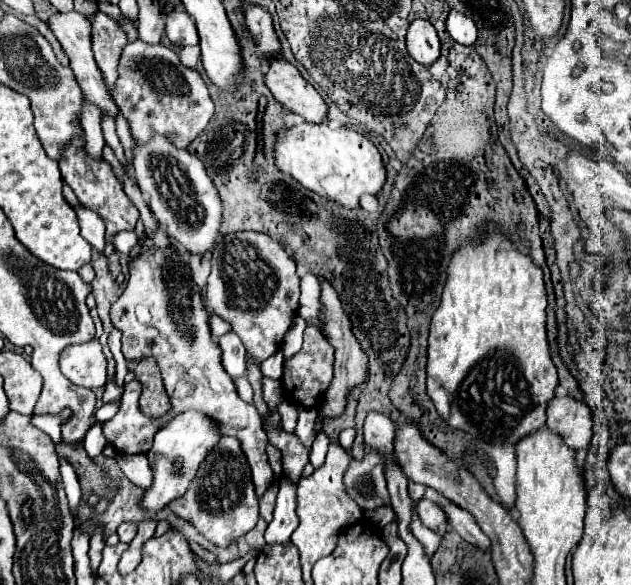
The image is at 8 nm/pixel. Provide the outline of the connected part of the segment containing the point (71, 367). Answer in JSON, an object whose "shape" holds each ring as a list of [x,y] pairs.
{"shape":[[[98,341],[70,345],[60,355],[60,369],[72,383],[86,389],[106,383],[106,357]]]}

